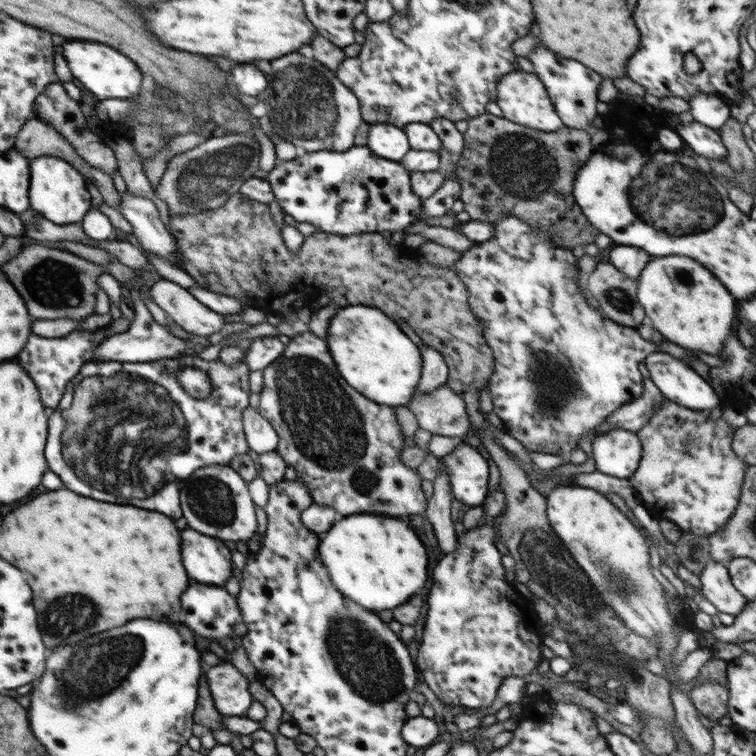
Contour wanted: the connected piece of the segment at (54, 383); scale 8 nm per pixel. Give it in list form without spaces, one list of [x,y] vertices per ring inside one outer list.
[[[103,328],[94,330],[77,330],[73,334],[60,338],[42,338],[34,332],[28,337],[26,348],[13,358],[22,363],[28,374],[35,379],[43,403],[48,408],[56,408],[61,402],[62,394],[69,382],[80,372],[82,365],[93,360],[94,349],[106,339],[108,335]]]

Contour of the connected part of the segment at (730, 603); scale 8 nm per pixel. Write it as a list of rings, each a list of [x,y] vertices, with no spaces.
[[[711,560],[699,577],[701,592],[719,612],[736,617],[746,607],[746,598],[732,584],[726,565]]]

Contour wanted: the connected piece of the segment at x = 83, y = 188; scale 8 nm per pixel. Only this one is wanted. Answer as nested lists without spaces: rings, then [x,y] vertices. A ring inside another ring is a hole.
[[[38,156],[32,162],[32,206],[40,211],[42,216],[57,225],[81,224],[84,215],[88,213],[91,195],[87,188],[87,181],[70,163],[63,159],[48,156]]]

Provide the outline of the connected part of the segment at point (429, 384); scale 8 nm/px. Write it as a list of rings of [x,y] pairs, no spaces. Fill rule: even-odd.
[[[428,344],[420,347],[422,353],[422,374],[418,383],[421,394],[431,394],[432,390],[444,386],[448,380],[449,370],[442,354]]]

